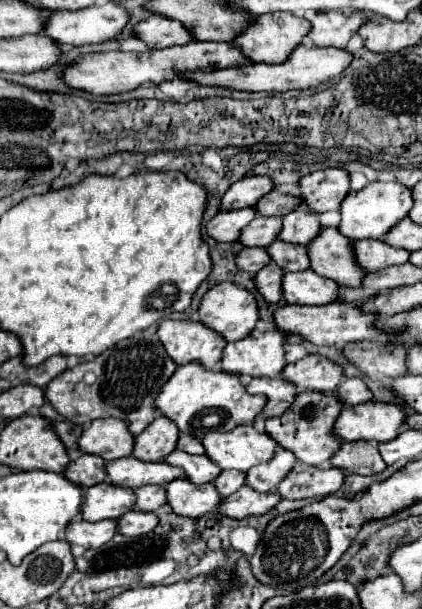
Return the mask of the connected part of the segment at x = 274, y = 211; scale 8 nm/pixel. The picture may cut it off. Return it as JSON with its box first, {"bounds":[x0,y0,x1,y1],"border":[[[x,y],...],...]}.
{"bounds":[257,190,301,216],"border":[[[277,190],[269,192],[269,196],[263,196],[257,202],[259,214],[265,214],[265,216],[283,216],[283,214],[289,214],[289,212],[297,210],[299,206],[301,206],[301,198],[299,196],[281,194]]]}

